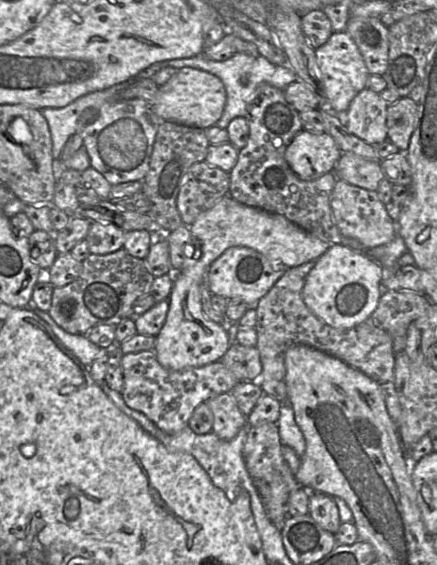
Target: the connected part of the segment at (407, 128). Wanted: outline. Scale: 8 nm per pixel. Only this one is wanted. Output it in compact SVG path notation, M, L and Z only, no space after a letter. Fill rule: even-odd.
M409 96L401 97L388 106L386 113L387 136L401 152L406 152L417 121L418 103Z

